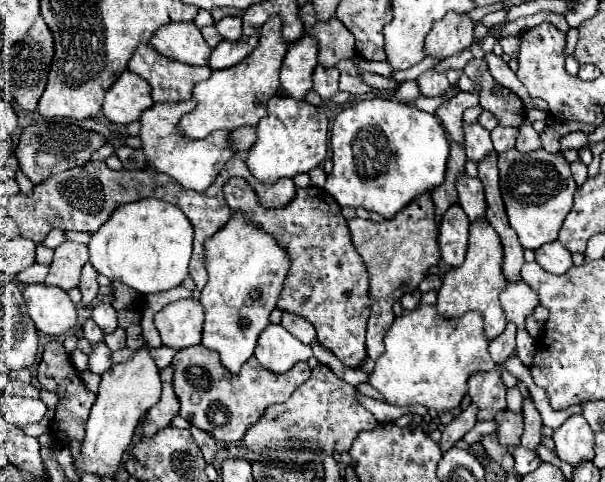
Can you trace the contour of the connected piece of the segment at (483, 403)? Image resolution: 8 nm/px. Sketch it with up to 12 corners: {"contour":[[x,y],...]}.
{"contour":[[478,371],[468,395],[478,419],[488,421],[506,407],[500,371]]}

